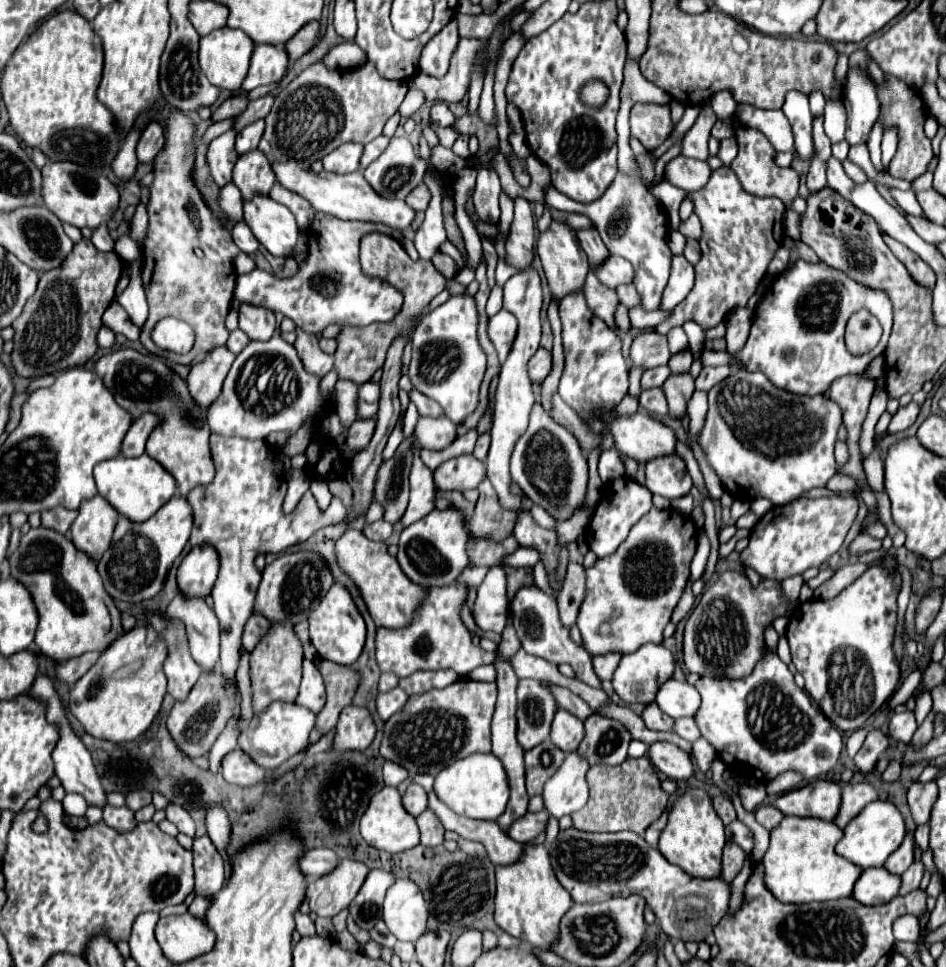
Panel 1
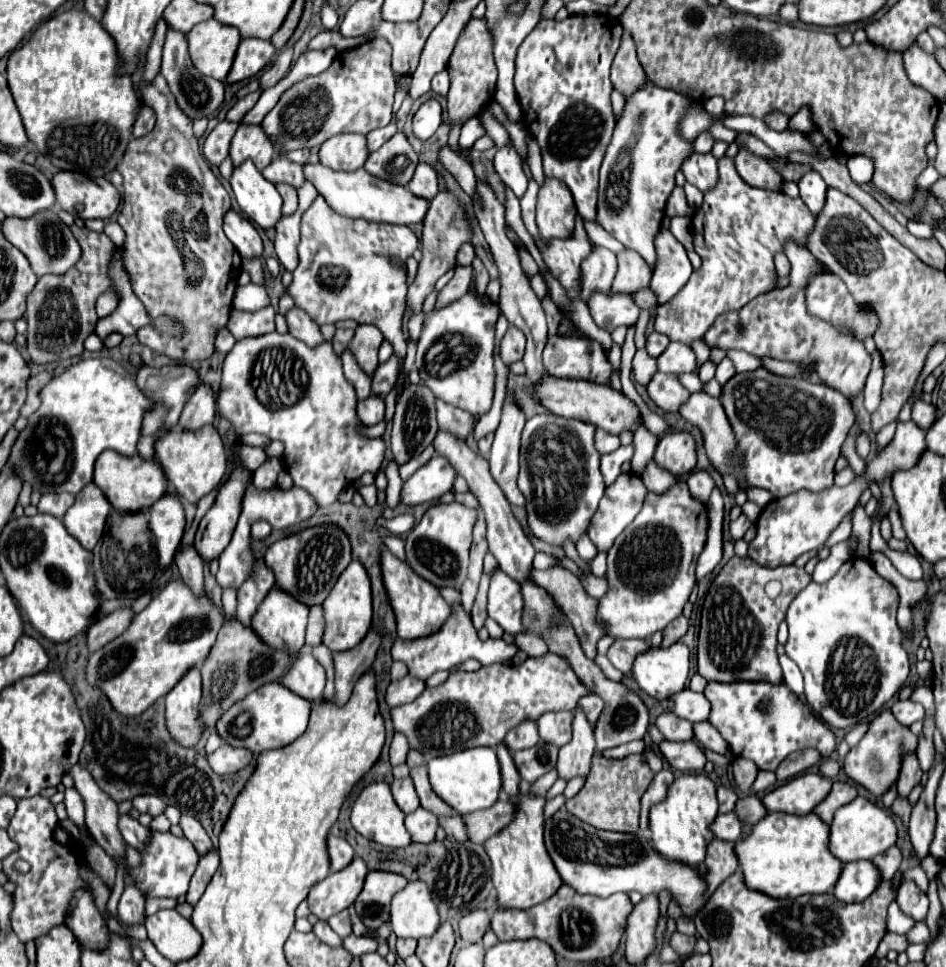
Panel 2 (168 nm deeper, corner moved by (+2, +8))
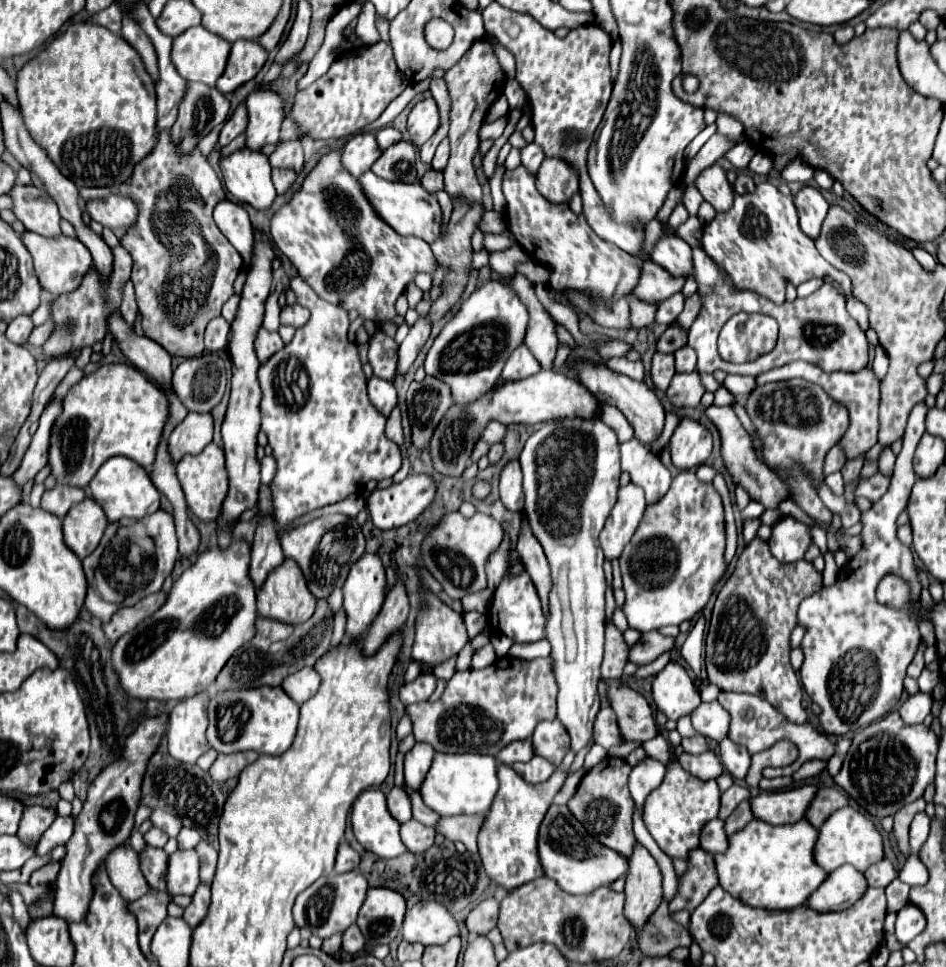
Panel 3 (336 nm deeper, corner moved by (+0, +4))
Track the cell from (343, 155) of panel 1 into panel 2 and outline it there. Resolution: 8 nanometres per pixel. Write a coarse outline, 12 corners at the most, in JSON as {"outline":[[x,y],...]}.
{"outline":[[334,135],[320,147],[320,163],[336,171],[364,165],[366,137]]}

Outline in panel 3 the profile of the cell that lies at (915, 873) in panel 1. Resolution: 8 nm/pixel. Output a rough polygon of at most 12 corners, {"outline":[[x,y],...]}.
{"outline":[[906,903],[896,917],[896,939],[908,945],[926,927],[918,907]]}

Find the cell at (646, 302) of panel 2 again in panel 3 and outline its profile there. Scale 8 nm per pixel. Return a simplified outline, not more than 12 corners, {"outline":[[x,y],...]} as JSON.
{"outline":[[680,293],[658,303],[656,321],[672,325],[684,309]]}

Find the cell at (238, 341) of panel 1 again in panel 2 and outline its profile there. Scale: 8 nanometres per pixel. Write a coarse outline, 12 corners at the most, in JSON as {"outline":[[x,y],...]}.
{"outline":[[228,329],[220,331],[216,351],[226,355],[236,343]]}

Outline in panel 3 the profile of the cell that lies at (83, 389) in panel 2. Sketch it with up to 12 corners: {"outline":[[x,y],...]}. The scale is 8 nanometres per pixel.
{"outline":[[132,365],[70,389],[50,437],[58,483],[154,455],[170,401]]}

